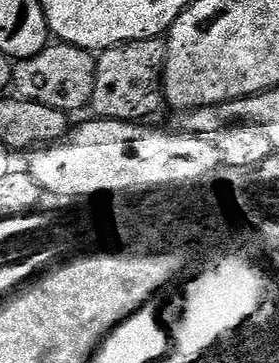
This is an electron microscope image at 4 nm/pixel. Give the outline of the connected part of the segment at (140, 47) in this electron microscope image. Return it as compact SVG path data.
M130 41L102 50L95 63L95 82L89 106L96 118L105 121L134 121L143 123L150 113L164 108L163 68L167 62L167 42Z

